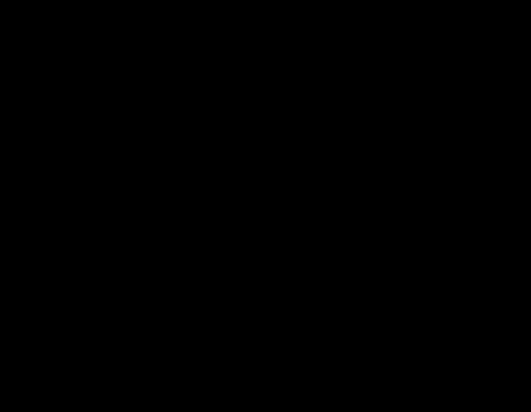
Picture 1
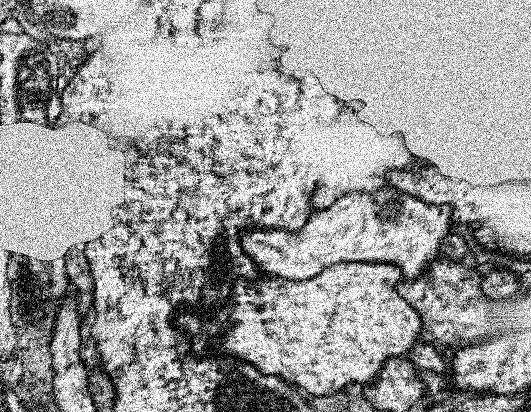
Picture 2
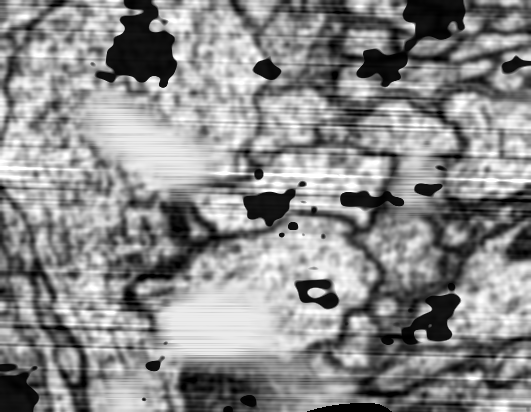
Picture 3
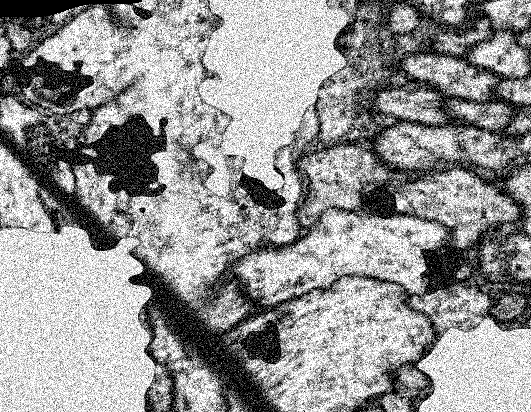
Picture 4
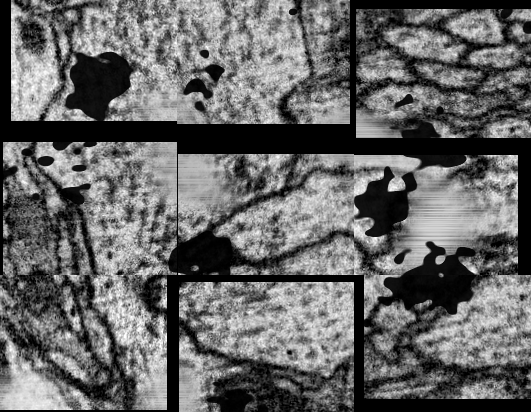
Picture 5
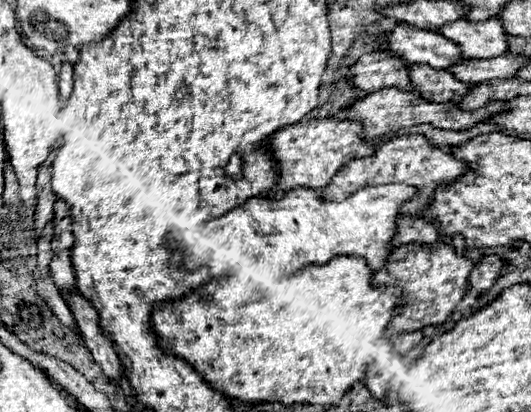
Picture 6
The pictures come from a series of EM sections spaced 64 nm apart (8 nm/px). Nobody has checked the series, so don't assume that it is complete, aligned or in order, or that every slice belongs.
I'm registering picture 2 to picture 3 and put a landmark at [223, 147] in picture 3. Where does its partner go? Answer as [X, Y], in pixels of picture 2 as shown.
[282, 187]

